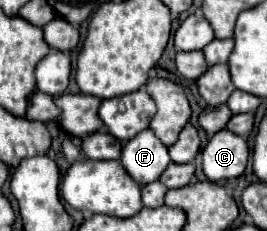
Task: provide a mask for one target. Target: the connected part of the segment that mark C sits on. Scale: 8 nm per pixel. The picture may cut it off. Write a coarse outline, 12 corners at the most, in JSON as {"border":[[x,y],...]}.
{"border":[[228,130],[202,150],[210,182],[238,178],[248,164],[248,144]]}

